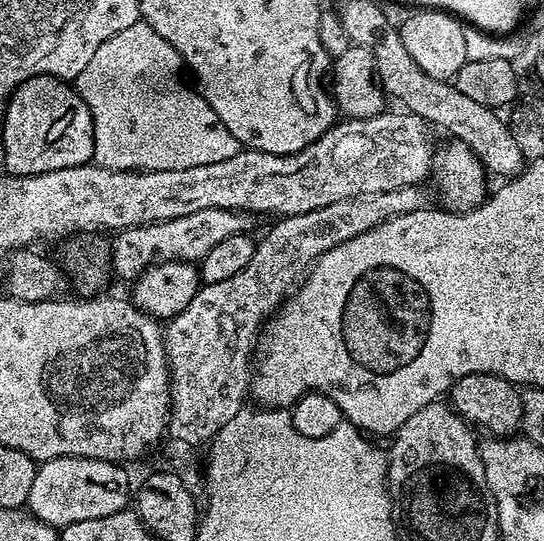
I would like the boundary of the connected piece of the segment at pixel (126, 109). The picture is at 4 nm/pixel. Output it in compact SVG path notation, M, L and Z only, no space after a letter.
M144 22L128 26L128 30L120 30L120 34L108 38L108 42L98 47L88 66L80 70L76 81L80 98L84 98L92 114L93 163L121 172L188 170L192 166L224 162L224 158L232 158L240 151L238 140L228 134L228 126L218 123L212 106L203 100L201 92L182 81L181 72L184 72L182 57Z

